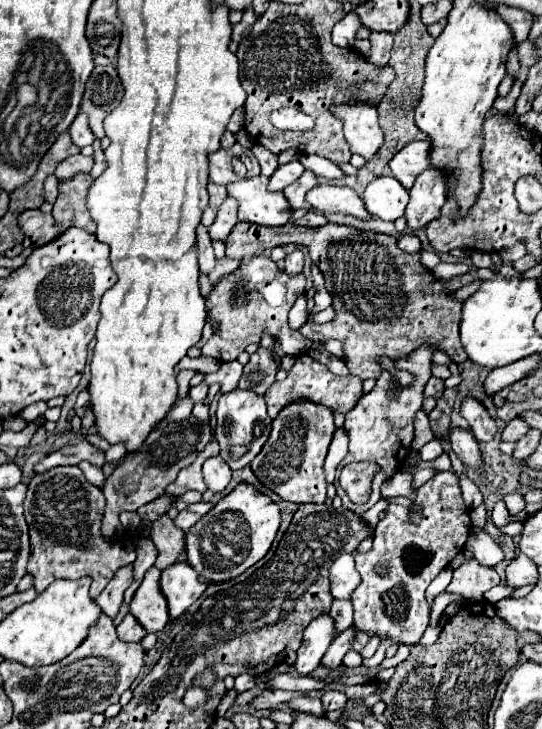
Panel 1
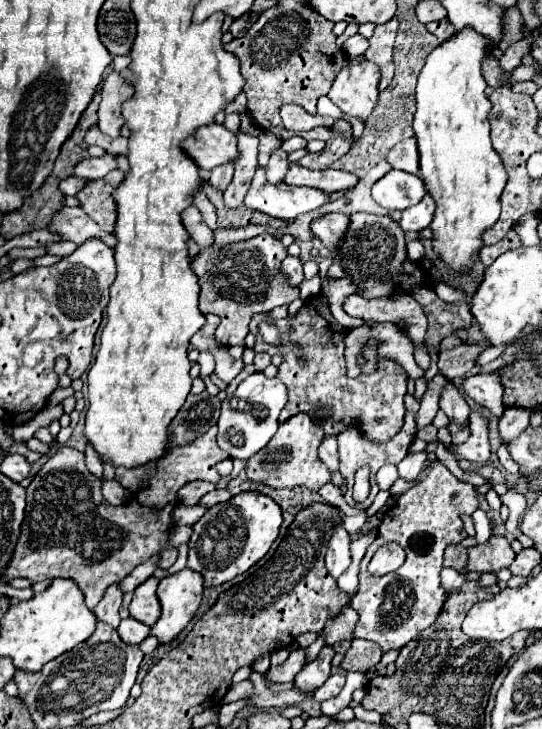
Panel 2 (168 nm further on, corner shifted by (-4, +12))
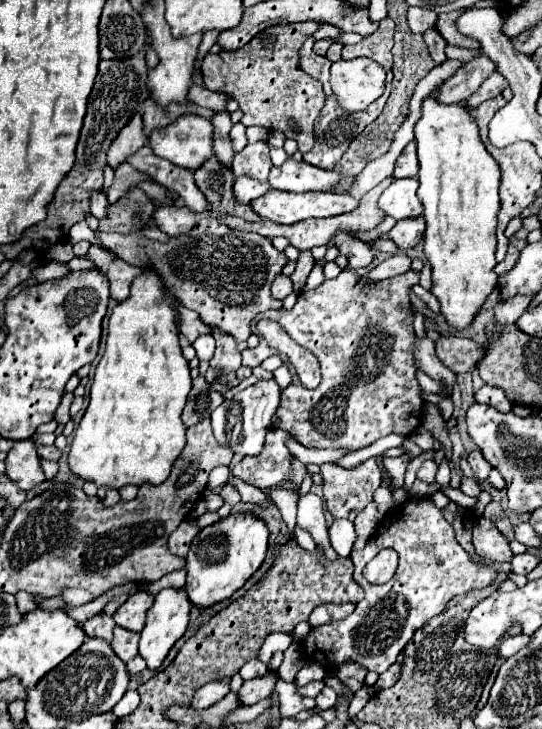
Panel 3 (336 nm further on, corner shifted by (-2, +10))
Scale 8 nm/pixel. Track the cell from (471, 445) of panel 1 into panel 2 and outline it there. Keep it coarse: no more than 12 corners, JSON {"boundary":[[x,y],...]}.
{"boundary":[[452,382],[440,396],[440,410],[452,424],[468,426],[470,408]]}

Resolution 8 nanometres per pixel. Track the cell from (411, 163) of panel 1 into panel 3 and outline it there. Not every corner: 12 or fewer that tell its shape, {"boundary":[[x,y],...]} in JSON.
{"boundary":[[416,142],[396,162],[394,178],[416,178]]}

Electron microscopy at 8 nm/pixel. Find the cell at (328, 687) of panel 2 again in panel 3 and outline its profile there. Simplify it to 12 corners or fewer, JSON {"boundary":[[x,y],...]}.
{"boundary":[[328,686],[316,696],[316,708],[328,710],[336,702],[336,692]]}

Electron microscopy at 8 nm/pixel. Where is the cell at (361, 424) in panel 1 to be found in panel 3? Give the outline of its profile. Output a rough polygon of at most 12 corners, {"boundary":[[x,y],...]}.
{"boundary":[[376,458],[320,466],[326,508],[354,520],[382,484]]}

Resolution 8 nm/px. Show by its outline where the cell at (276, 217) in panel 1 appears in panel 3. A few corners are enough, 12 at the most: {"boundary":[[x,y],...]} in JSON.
{"boundary":[[270,190],[252,202],[262,218],[296,224],[358,208],[334,192]]}

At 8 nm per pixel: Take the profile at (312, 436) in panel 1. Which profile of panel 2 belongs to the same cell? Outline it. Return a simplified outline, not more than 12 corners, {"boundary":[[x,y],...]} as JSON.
{"boundary":[[302,412],[278,426],[246,462],[272,488],[318,492],[322,424]]}

